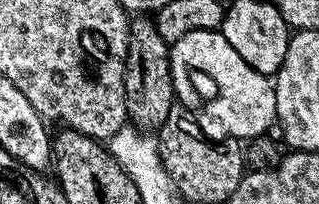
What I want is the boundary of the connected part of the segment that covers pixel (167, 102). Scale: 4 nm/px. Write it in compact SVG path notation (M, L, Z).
M137 16L129 24L129 46L125 61L125 113L134 127L145 132L160 131L167 116L175 109L173 81L169 71L170 43L159 36L156 21Z

